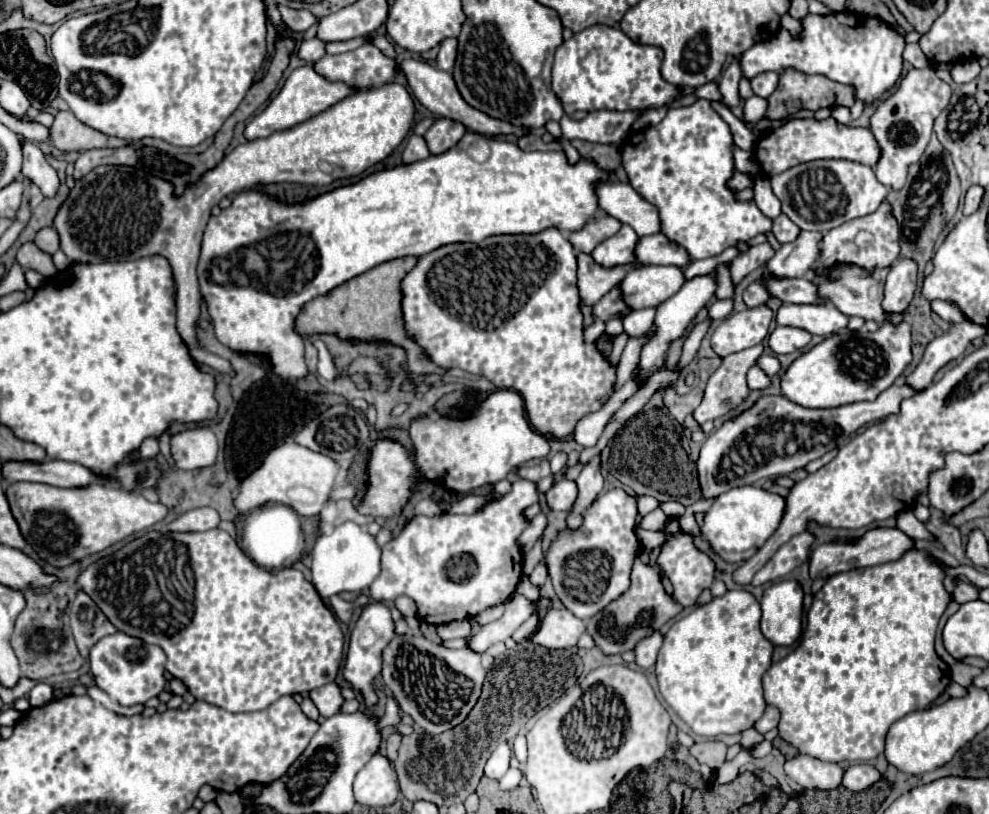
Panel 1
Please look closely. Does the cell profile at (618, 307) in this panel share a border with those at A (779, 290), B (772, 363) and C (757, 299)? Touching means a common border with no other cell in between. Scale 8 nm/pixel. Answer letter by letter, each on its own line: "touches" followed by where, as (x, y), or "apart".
A: apart
B: apart
C: apart

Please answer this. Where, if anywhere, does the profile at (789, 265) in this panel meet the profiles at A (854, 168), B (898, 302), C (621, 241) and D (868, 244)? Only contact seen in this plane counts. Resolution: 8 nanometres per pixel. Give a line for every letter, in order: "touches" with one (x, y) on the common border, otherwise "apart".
A: touches (812, 230)
B: apart
C: apart
D: touches (819, 251)

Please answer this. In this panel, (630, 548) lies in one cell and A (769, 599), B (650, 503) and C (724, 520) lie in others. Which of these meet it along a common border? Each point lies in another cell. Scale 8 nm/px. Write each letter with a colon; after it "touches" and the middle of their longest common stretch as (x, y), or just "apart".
A: apart
B: touches (636, 506)
C: apart

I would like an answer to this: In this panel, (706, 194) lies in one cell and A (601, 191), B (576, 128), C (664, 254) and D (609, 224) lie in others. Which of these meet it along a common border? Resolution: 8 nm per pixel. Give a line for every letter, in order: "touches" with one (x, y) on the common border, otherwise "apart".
A: touches (647, 201)
B: touches (626, 137)
C: touches (676, 244)
D: apart

